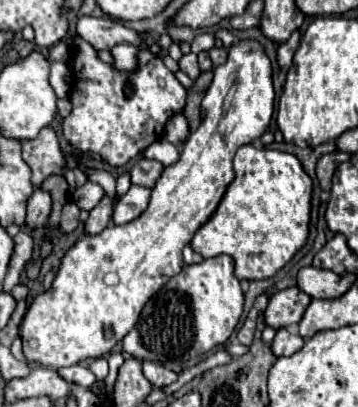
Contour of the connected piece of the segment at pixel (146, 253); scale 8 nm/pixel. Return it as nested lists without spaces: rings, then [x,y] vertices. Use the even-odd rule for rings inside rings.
[[[238,41],[228,51],[228,61],[214,69],[214,81],[202,101],[200,127],[188,137],[180,151],[180,159],[168,165],[152,189],[148,209],[126,225],[110,225],[98,235],[82,235],[62,257],[60,269],[48,291],[36,295],[28,307],[20,325],[22,349],[28,361],[36,361],[42,367],[60,369],[76,365],[82,359],[96,359],[110,353],[110,349],[122,341],[122,337],[134,327],[146,301],[178,275],[184,267],[182,249],[192,241],[194,233],[214,215],[228,185],[234,181],[232,159],[238,147],[262,137],[268,129],[274,113],[275,92],[272,87],[272,67],[258,41]],[[114,273],[118,281],[106,285],[104,277]]]

